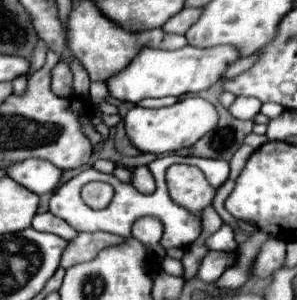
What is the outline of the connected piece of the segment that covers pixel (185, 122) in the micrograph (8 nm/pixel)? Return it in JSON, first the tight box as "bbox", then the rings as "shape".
{"bbox":[124,95,220,155],"shape":[[[188,95],[184,99],[178,99],[174,105],[160,109],[146,109],[136,105],[126,113],[124,123],[126,123],[126,135],[142,153],[160,155],[178,151],[182,147],[192,147],[200,137],[204,137],[204,133],[216,127],[218,119],[220,119],[218,111],[210,101],[196,95]]]}

